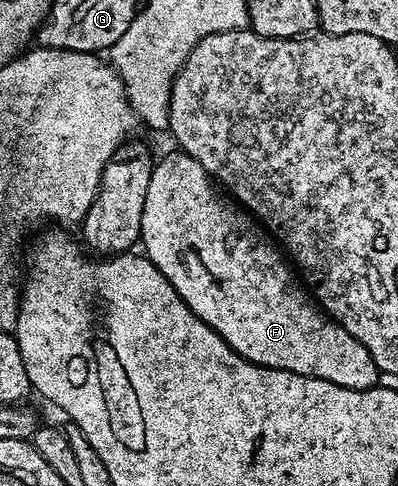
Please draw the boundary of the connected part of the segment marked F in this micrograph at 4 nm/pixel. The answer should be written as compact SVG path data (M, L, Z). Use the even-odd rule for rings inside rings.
M183 151L175 152L166 154L161 161L159 158L152 166L146 207L142 207L140 241L144 245L143 252L152 260L154 267L170 279L174 291L178 291L190 311L218 331L233 351L256 365L326 379L347 389L373 388L382 374L376 368L370 351L366 351L350 331L317 308L313 298L302 288L285 254L243 208L237 207L227 196L220 197L221 190L208 176L202 163Z

